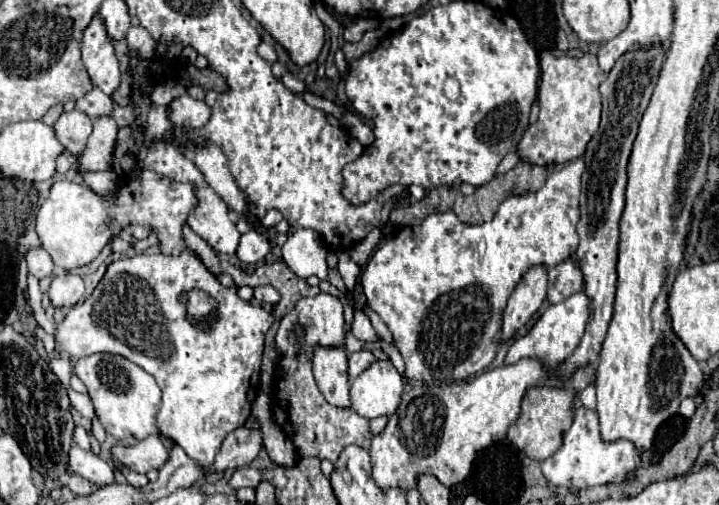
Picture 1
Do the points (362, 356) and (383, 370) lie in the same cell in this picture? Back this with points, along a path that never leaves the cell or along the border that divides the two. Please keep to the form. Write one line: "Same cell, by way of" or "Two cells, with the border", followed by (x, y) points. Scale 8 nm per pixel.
Two cells, with the border (350, 383), (354, 382), (368, 367), (370, 367), (370, 365), (372, 365), (372, 363), (374, 363), (374, 361), (377, 360)

